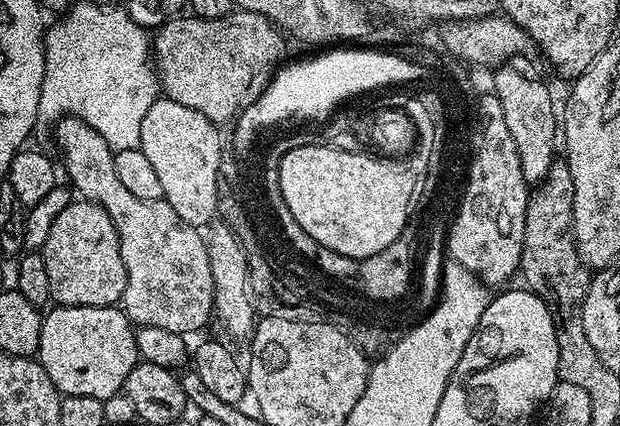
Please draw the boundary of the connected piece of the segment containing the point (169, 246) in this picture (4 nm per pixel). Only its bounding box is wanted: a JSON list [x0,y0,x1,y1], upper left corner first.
[52,117,214,336]

